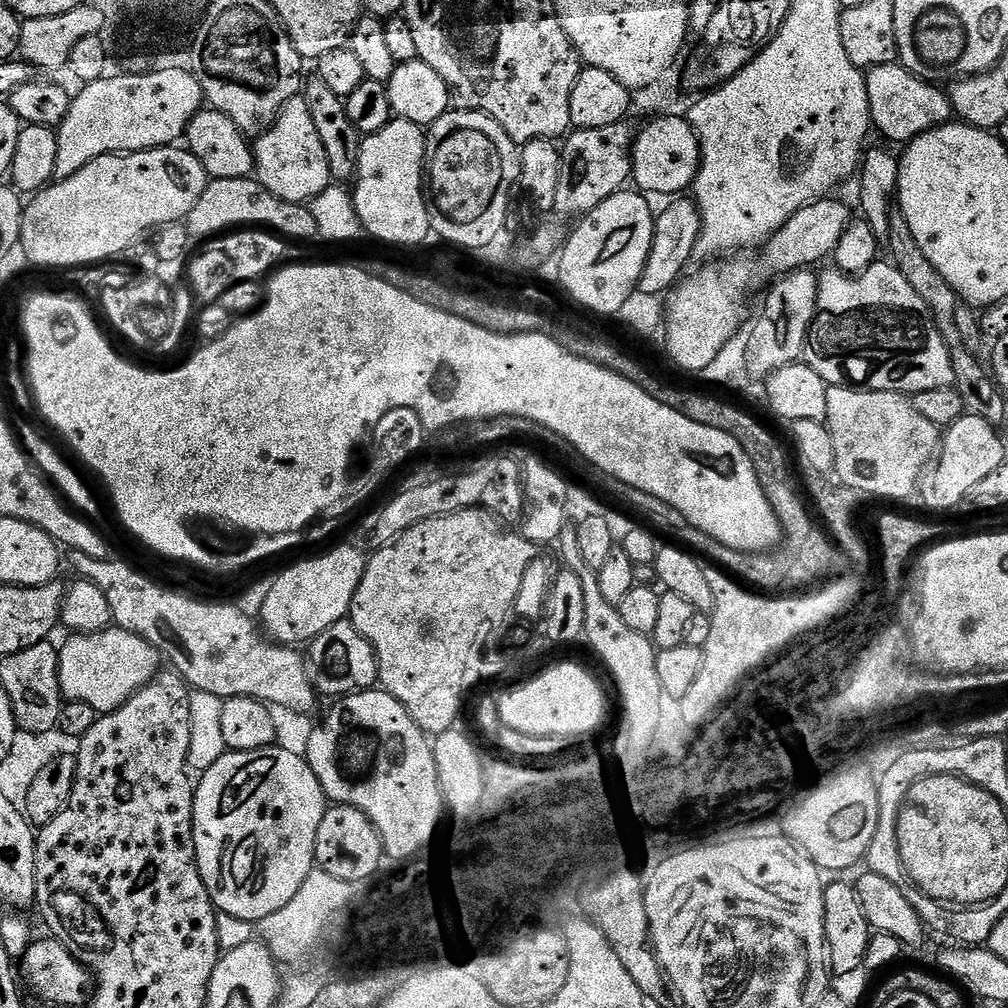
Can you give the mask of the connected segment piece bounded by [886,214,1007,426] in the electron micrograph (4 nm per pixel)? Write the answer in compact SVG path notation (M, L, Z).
M894 214L889 217L888 230L886 233L886 248L890 250L891 263L899 270L899 273L906 278L906 282L918 293L918 298L926 304L926 308L930 310L932 321L935 328L942 336L943 342L946 344L947 350L950 352L951 365L954 367L956 392L962 398L965 411L971 415L982 418L991 424L997 426L1003 425L1002 422L1006 416L1005 395L999 391L996 382L988 375L987 369L982 366L982 362L976 359L966 351L962 346L961 337L956 327L955 313L959 299L951 286L942 279L930 262L926 260L926 256L917 248L917 244L913 240L913 235L906 226L904 216Z

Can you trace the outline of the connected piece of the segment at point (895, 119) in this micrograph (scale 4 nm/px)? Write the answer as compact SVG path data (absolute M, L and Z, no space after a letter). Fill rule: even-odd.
M899 62L867 69L866 79L875 131L880 131L886 139L893 140L899 146L907 145L915 136L921 136L931 128L949 123L953 119L952 104L947 93L937 85L907 72Z

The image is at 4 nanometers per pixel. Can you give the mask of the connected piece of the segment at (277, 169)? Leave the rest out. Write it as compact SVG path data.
M303 95L290 98L290 102L281 106L280 117L271 130L255 141L254 155L255 179L280 200L308 204L333 183L330 162L326 158L326 146L322 146L322 138L310 118L310 109L306 107Z

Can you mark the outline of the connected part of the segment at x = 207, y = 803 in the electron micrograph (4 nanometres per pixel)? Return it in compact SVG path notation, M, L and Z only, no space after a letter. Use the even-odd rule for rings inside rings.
M269 746L266 748L255 748L249 752L225 752L210 770L206 770L199 777L198 783L194 788L194 850L196 851L196 865L200 871L202 882L210 894L213 904L221 913L233 916L236 920L260 921L274 914L275 911L282 910L284 906L301 889L302 884L316 864L316 839L318 838L318 826L322 826L322 818L330 807L330 801L324 795L322 786L314 774L314 770L308 765L307 759L298 754L290 754L290 750L279 746Z

